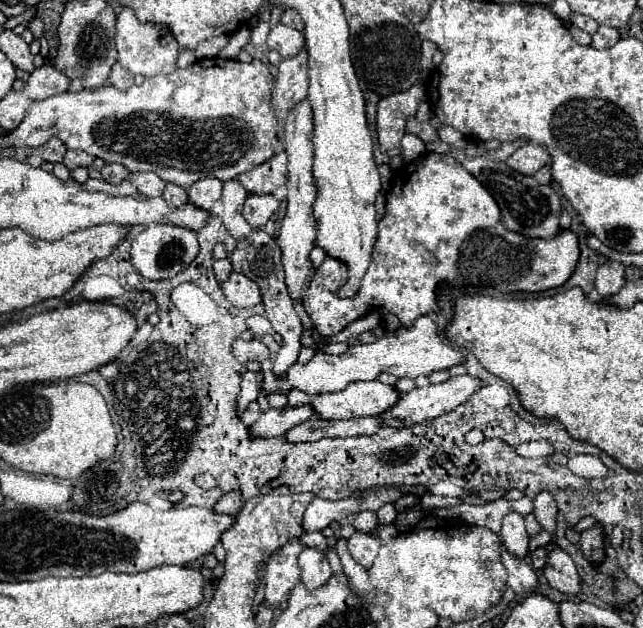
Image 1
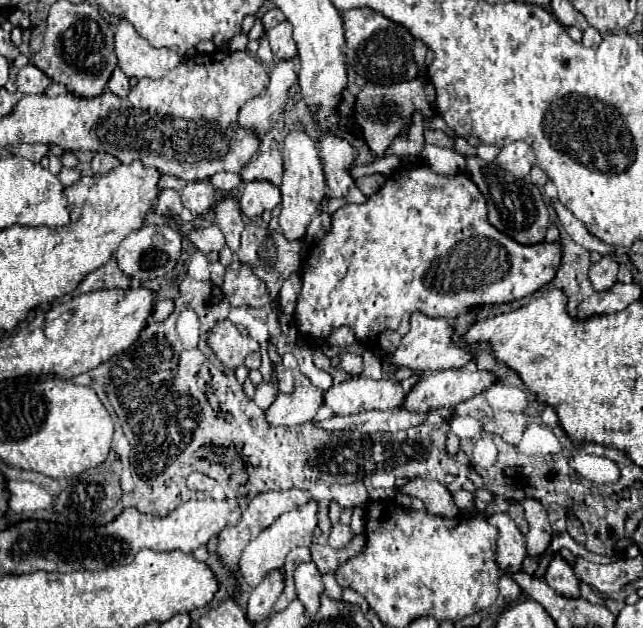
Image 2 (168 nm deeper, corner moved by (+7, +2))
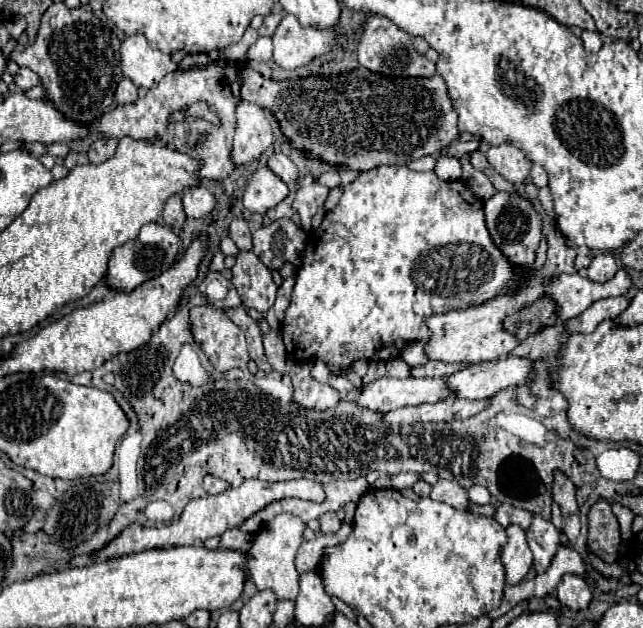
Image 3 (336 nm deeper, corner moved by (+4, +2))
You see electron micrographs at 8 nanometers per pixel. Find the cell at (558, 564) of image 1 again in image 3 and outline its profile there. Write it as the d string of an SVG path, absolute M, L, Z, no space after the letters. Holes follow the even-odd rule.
M563 575L557 585L557 599L571 611L583 611L591 601L591 587L579 575Z

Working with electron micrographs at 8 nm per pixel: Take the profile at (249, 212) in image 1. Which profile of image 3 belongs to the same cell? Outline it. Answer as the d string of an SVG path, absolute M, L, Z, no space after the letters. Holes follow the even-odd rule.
M261 167L259 171L255 171L243 195L243 205L249 211L257 211L265 215L269 209L279 205L287 195L289 195L289 187L269 167Z

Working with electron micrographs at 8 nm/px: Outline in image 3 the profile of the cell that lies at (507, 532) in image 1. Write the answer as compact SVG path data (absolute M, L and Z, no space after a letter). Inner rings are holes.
M519 525L507 527L507 545L501 553L505 571L507 571L507 585L517 585L525 579L533 565L533 553L525 541L525 531Z

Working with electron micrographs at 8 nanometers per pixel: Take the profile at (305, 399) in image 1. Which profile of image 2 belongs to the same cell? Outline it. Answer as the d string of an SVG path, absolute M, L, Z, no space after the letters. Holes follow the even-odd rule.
M270 345L268 353L270 353L270 359L276 363L276 369L278 369L278 389L280 389L280 393L290 395L294 391L294 373L282 365L282 359L280 359L280 355L276 355L274 345Z

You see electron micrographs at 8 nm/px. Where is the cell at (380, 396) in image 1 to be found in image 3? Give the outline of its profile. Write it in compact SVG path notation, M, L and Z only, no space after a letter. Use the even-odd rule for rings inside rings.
M381 377L361 389L357 397L357 405L371 407L373 411L387 413L407 405L423 405L423 403L437 403L447 399L453 391L447 387L445 377L407 377L407 379L393 379Z

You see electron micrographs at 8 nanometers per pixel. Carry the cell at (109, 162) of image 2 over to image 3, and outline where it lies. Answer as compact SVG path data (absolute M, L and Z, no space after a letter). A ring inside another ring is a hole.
M101 137L93 141L89 147L89 161L91 163L107 161L111 155L115 155L115 147L117 147L117 141L111 137Z

